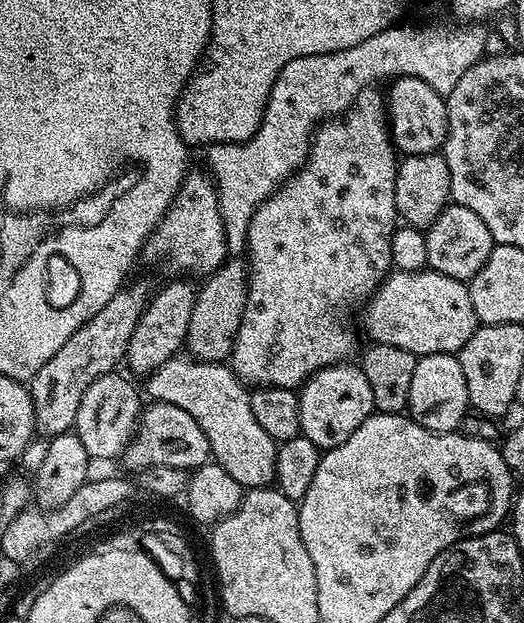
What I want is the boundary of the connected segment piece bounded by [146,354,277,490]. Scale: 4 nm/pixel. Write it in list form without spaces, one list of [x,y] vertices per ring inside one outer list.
[[[177,354],[170,357],[166,362],[162,362],[162,366],[158,366],[153,372],[149,372],[146,377],[148,383],[148,392],[152,395],[151,399],[155,402],[166,402],[170,406],[178,406],[182,410],[186,410],[186,414],[190,414],[190,418],[194,418],[194,422],[198,422],[198,426],[202,426],[202,434],[206,434],[206,438],[210,442],[210,450],[212,451],[211,459],[222,466],[222,470],[226,470],[226,474],[230,474],[230,478],[234,478],[234,482],[238,482],[244,489],[249,488],[266,488],[269,487],[276,479],[276,445],[277,441],[270,438],[270,434],[266,434],[266,430],[262,430],[262,426],[258,426],[258,422],[254,419],[254,413],[250,410],[250,398],[248,397],[249,389],[244,381],[237,378],[235,372],[227,363],[206,362],[205,360],[193,360],[187,354]]]

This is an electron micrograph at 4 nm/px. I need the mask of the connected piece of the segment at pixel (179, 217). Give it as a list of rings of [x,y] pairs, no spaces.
[[[192,170],[185,175],[174,202],[144,243],[142,256],[152,264],[164,263],[172,274],[200,276],[199,278],[211,276],[229,259],[216,185],[212,183],[211,175],[207,171]]]

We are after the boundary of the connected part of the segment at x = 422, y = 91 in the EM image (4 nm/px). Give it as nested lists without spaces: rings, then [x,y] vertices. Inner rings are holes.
[[[398,76],[391,81],[386,92],[388,126],[392,133],[392,143],[397,153],[417,156],[440,152],[448,137],[448,105],[445,97],[438,95],[422,78]]]

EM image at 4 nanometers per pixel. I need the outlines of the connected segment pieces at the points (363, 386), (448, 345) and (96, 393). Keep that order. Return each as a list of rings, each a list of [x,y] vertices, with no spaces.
[[[345,362],[331,364],[329,368],[318,370],[298,389],[300,405],[300,431],[314,446],[321,450],[337,448],[376,412],[374,393],[368,385],[368,379],[359,363]]]
[[[431,270],[393,271],[363,305],[363,312],[364,332],[371,343],[398,346],[398,350],[410,350],[418,358],[459,353],[478,327],[467,283]]]
[[[113,370],[90,382],[86,386],[86,394],[82,394],[82,403],[78,406],[78,418],[74,434],[86,446],[89,457],[96,460],[112,460],[123,457],[124,447],[136,433],[136,424],[140,420],[142,403],[136,388],[127,380],[127,375],[119,376],[119,371]]]

